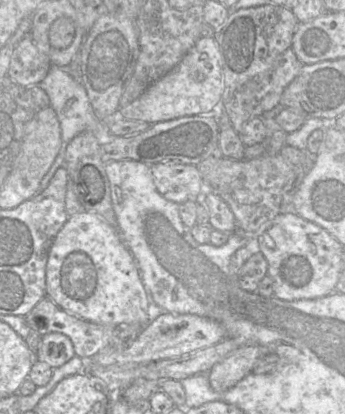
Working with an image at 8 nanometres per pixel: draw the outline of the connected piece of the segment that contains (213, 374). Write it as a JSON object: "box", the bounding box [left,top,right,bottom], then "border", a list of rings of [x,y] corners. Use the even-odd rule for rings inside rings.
{"box":[208,345,268,392],"border":[[[246,345],[216,363],[208,373],[209,384],[216,392],[224,392],[235,386],[252,372],[255,362],[268,354],[259,345]]]}

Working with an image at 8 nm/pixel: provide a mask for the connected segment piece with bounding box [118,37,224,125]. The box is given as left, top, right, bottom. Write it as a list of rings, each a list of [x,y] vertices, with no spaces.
[[[200,37],[181,61],[167,74],[151,84],[138,98],[118,109],[126,120],[150,125],[184,116],[214,113],[220,106],[224,91],[223,60],[214,37]]]

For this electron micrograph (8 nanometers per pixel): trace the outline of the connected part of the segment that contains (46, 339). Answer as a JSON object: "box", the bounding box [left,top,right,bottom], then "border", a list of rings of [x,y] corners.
{"box":[35,333,75,369],"border":[[[48,333],[42,336],[35,360],[48,364],[52,369],[58,368],[75,355],[71,340],[62,333]]]}

